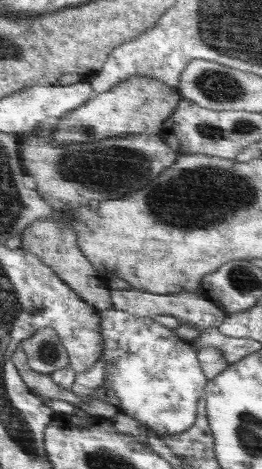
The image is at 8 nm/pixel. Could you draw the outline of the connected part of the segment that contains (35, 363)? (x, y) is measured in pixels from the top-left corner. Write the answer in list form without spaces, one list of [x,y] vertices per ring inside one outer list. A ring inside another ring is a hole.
[[[42,329],[20,344],[27,356],[27,365],[40,375],[51,376],[69,366],[69,353],[54,329]]]

